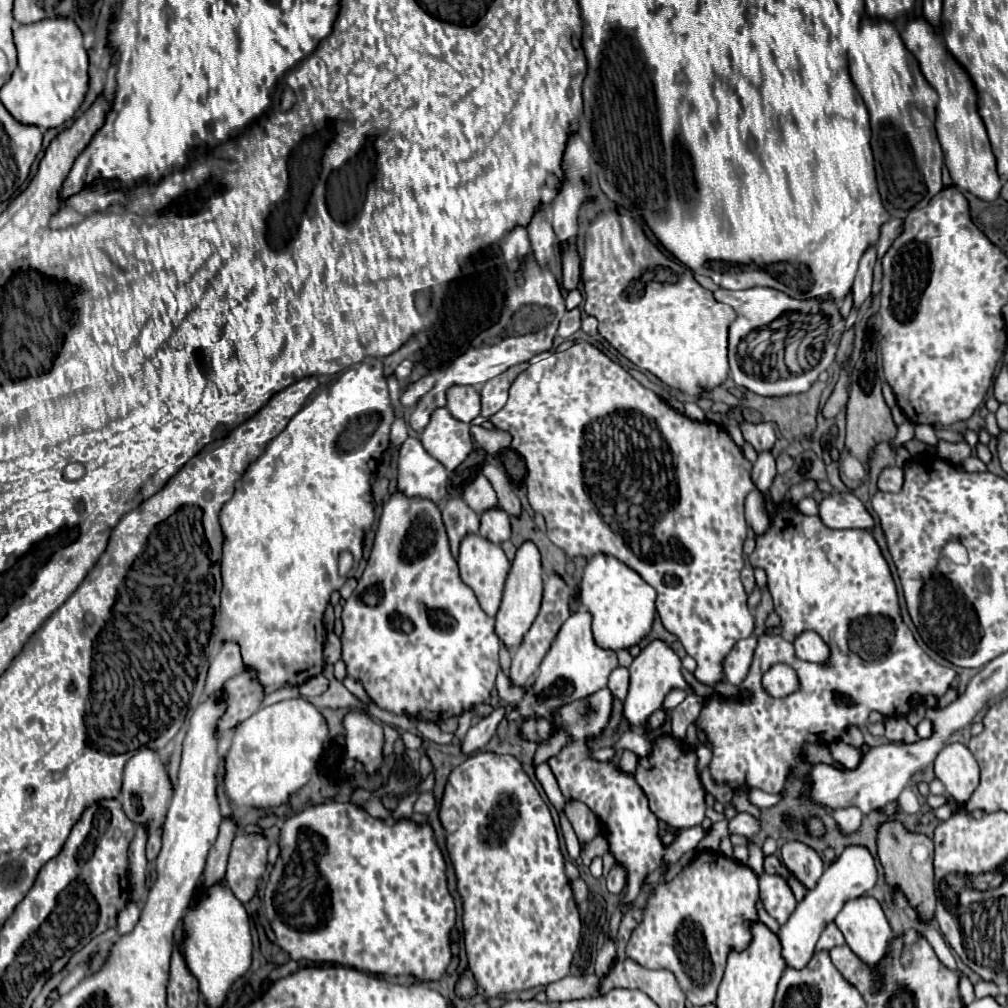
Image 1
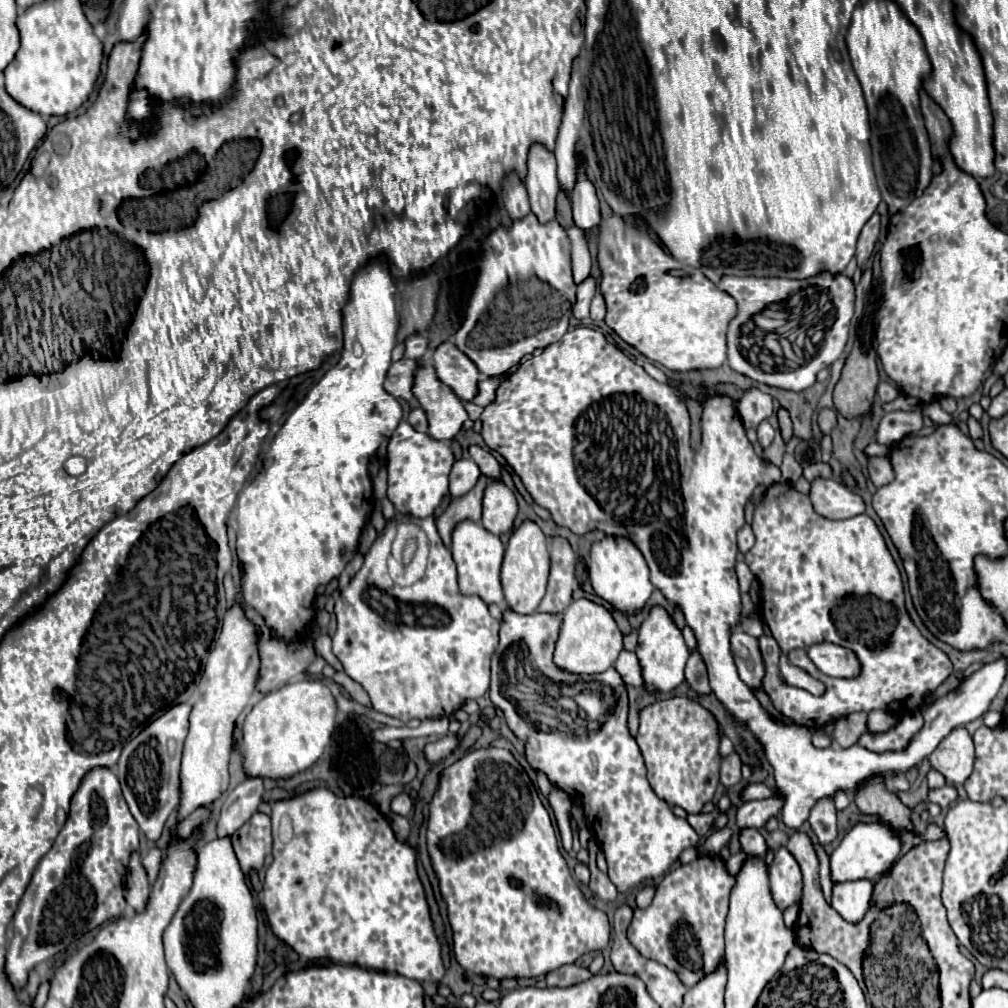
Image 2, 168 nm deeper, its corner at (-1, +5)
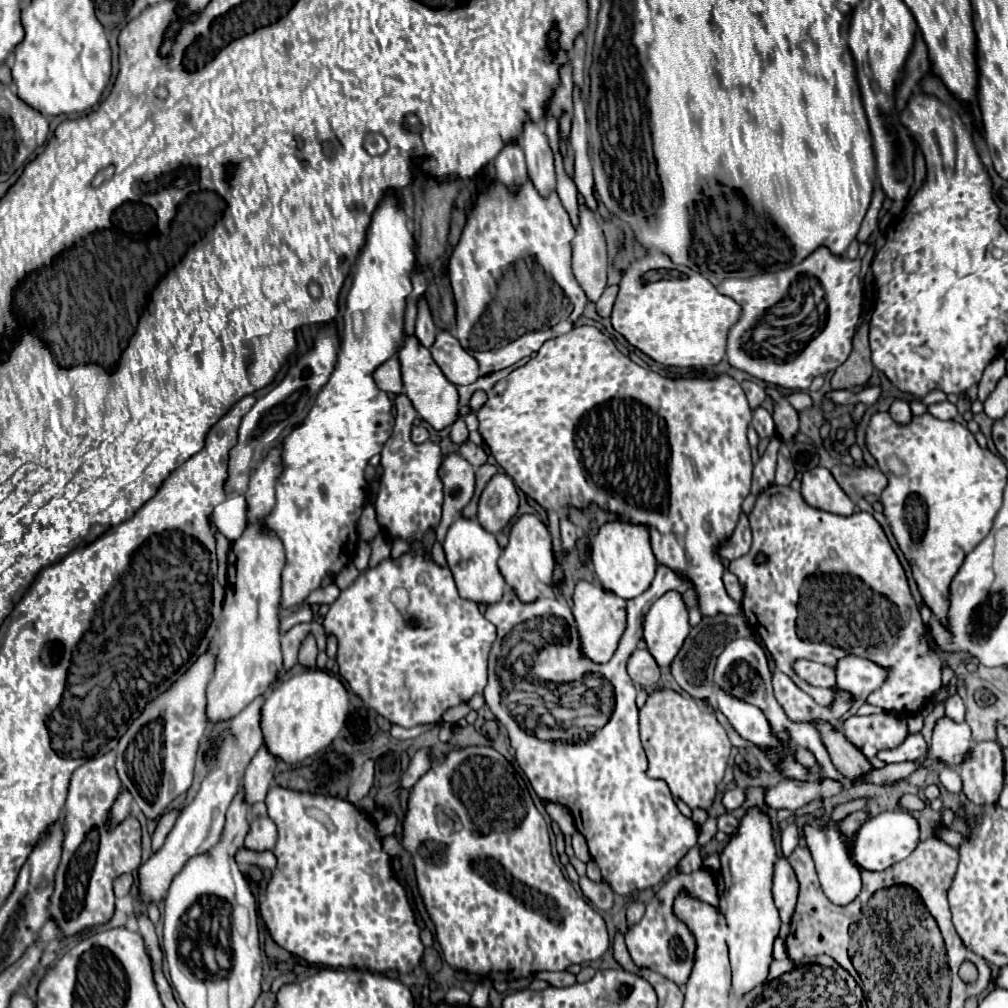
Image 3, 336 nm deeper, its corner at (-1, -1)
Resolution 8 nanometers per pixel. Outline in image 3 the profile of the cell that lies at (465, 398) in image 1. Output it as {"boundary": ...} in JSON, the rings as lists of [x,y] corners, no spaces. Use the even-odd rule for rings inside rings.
{"boundary":[[[438,332],[430,352],[434,362],[440,366],[442,374],[452,384],[468,386],[480,378],[478,362],[460,346],[460,342],[450,332]]]}

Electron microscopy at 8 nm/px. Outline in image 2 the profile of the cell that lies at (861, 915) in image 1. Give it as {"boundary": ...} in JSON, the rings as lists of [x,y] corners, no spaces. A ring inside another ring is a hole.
{"boundary":[[[852,880],[852,882],[834,882],[832,884],[832,908],[848,922],[860,922],[864,918],[870,898],[872,898],[870,880]]]}

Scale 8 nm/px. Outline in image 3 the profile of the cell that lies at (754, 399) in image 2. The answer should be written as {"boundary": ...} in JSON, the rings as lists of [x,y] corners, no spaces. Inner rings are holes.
{"boundary":[[[744,380],[744,382],[742,382],[742,388],[744,388],[744,392],[746,392],[746,398],[748,398],[748,404],[750,404],[752,410],[756,410],[758,406],[762,406],[762,402],[766,400],[766,390],[764,390],[762,386]]]}

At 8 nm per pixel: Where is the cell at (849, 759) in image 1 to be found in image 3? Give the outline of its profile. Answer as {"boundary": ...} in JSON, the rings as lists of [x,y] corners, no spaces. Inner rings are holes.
{"boundary":[[[916,732],[916,734],[908,734],[900,746],[892,750],[880,750],[878,758],[886,764],[892,764],[892,762],[904,762],[904,760],[914,762],[914,760],[920,760],[924,754],[926,754],[926,742],[922,734]]]}

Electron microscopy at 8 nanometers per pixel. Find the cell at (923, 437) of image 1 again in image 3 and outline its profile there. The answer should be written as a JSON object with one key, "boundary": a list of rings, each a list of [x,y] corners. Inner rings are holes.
{"boundary":[[[894,400],[892,406],[890,406],[890,416],[892,420],[896,420],[896,424],[904,426],[908,424],[908,420],[912,420],[912,412],[910,412],[910,406],[902,400]]]}

